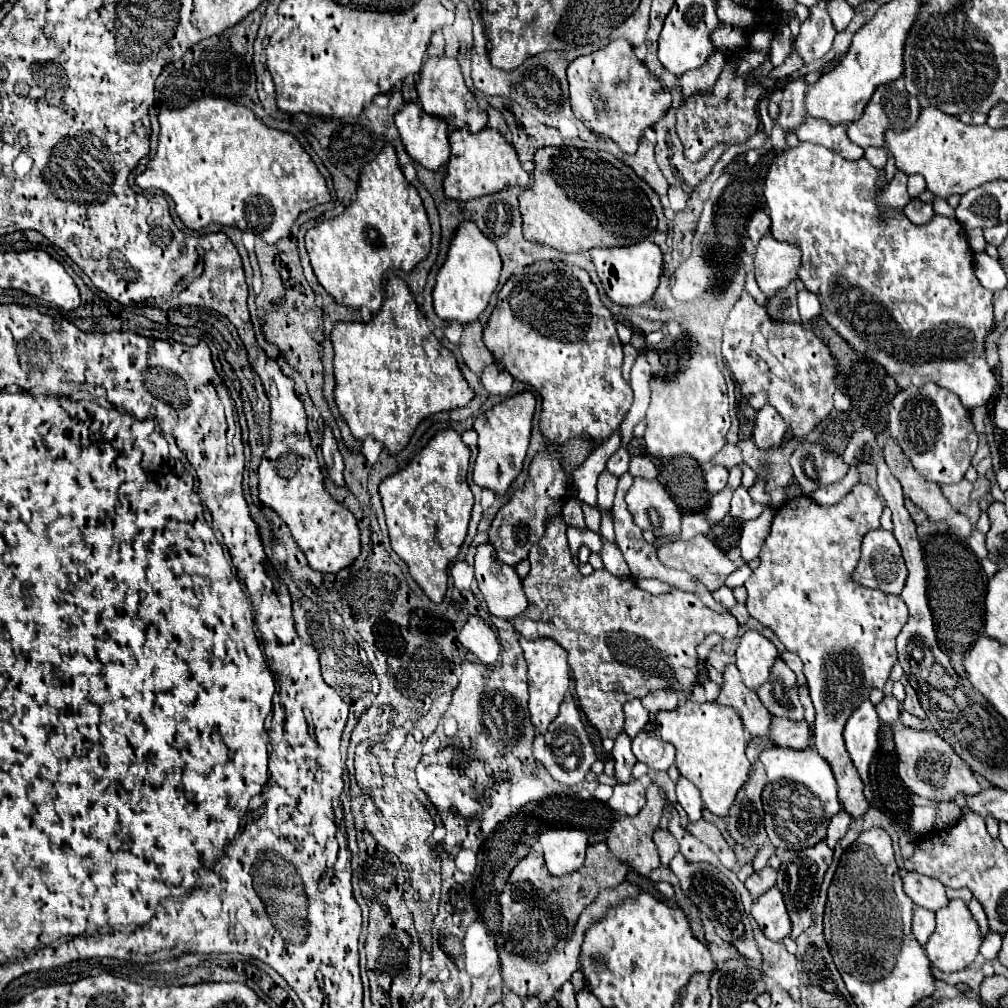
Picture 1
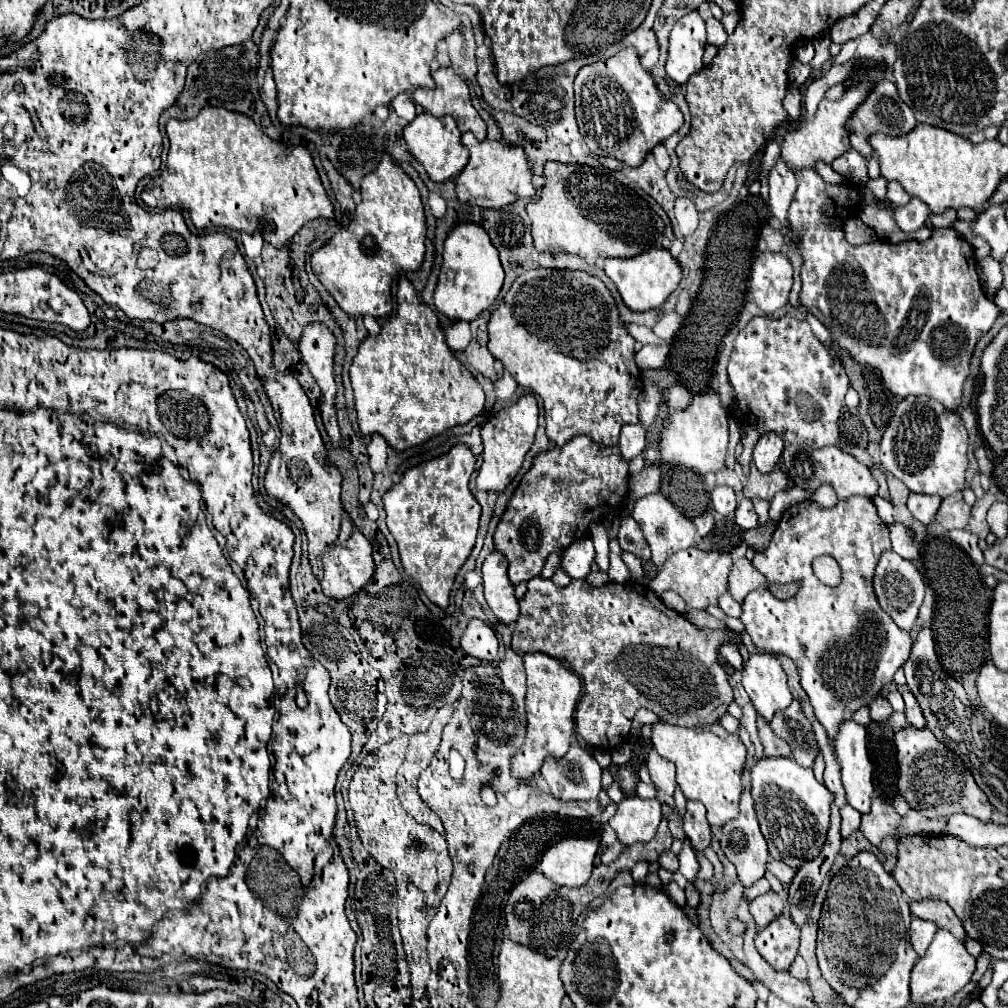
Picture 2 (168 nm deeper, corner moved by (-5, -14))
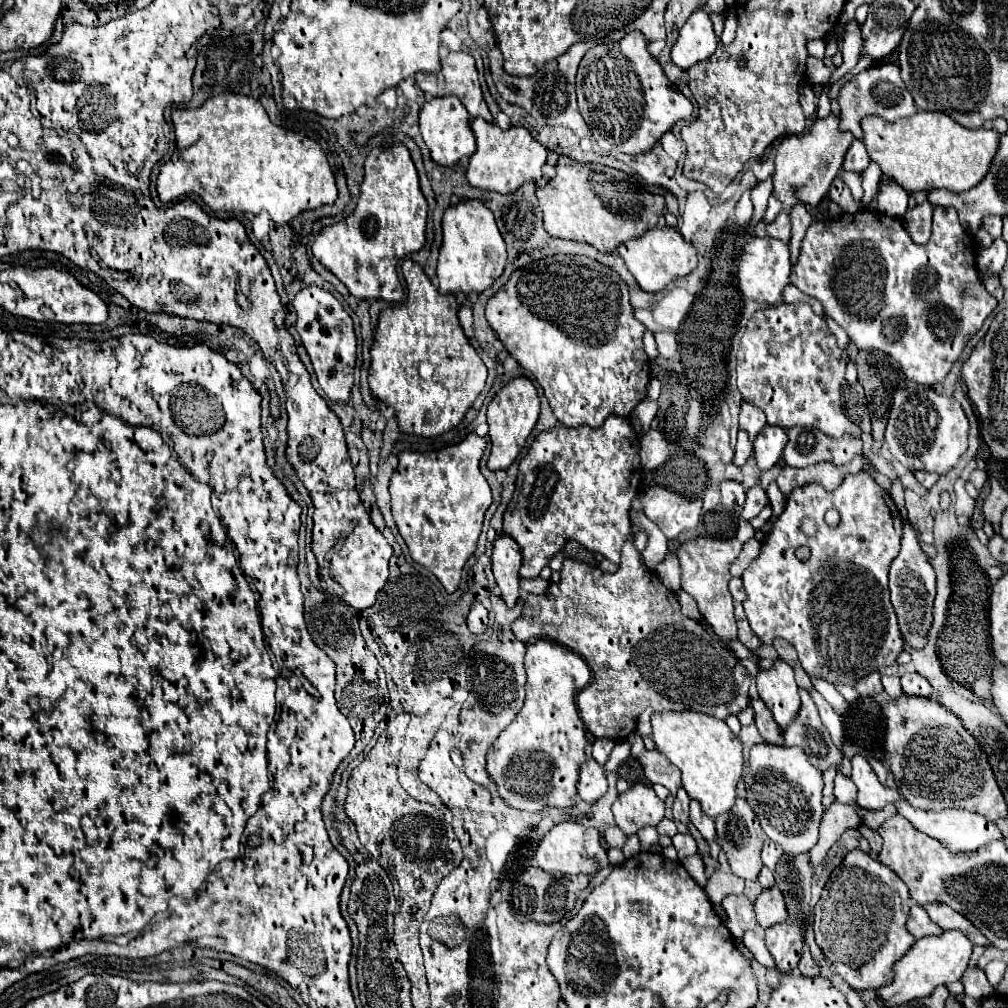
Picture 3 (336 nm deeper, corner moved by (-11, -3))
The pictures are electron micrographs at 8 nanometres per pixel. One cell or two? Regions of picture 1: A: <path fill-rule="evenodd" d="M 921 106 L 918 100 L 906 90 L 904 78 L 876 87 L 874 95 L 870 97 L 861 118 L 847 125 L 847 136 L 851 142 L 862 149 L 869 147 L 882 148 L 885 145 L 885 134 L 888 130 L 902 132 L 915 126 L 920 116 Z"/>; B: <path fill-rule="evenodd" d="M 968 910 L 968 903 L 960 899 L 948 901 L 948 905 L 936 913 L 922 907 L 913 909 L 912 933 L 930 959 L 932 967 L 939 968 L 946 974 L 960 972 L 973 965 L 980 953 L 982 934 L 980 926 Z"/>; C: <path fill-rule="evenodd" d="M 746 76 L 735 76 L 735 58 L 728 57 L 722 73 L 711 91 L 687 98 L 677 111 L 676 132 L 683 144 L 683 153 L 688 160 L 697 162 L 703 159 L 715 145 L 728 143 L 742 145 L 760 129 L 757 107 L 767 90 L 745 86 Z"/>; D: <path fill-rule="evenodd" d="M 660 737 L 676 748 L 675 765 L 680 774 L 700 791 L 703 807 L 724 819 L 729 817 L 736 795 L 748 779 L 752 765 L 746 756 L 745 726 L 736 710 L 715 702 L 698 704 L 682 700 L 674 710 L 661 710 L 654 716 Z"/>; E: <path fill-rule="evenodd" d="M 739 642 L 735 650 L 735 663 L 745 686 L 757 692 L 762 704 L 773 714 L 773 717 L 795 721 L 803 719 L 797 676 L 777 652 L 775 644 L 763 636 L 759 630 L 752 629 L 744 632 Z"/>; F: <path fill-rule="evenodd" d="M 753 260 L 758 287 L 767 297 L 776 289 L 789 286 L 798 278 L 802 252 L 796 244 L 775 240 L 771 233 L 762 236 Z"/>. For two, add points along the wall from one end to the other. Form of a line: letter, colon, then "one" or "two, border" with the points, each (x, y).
A: one
B: two, border (935, 913), (935, 929), (924, 944), (925, 946)
C: one
D: one
E: two, border (779, 654), (770, 666), (767, 679), (755, 690)
F: one

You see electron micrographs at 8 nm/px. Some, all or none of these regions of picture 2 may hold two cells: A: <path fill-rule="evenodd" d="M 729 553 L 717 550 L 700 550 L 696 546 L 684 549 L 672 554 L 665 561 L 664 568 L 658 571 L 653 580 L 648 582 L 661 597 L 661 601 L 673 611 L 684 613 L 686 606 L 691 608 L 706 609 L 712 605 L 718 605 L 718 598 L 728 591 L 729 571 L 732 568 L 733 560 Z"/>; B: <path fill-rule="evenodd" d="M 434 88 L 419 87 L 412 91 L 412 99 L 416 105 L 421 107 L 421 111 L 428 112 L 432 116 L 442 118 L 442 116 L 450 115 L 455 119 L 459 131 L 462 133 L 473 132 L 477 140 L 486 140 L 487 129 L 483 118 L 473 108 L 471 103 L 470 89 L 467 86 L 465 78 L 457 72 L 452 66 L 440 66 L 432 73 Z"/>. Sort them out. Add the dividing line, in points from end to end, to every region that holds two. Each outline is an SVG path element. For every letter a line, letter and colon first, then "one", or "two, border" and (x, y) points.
A: two, border (659, 594), (663, 590), (672, 589), (686, 605)
B: one

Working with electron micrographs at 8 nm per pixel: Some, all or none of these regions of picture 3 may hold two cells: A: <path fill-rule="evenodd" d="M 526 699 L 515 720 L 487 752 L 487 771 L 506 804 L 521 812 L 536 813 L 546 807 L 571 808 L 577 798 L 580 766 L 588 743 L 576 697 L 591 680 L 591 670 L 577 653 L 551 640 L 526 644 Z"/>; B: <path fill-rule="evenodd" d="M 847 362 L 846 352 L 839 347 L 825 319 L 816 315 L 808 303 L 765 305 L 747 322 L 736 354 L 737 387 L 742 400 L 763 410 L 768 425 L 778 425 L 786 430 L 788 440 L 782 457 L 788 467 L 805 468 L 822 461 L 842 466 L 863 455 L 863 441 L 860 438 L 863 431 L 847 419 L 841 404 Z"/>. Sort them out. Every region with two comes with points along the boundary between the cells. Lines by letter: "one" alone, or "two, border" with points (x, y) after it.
A: one
B: two, border (786, 430), (791, 426), (800, 425), (817, 428), (832, 437), (846, 433), (859, 438)

